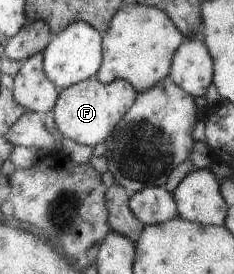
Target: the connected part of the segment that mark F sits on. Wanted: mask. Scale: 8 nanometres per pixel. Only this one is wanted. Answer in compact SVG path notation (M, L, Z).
M96 76L59 90L55 106L53 107L58 132L63 137L70 138L79 144L95 147L99 142L107 140L107 137L114 131L122 116L133 106L137 95L138 92L134 89L134 86L127 80L115 79L111 84L104 85L99 82Z

